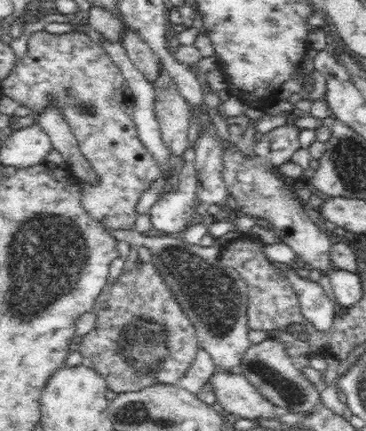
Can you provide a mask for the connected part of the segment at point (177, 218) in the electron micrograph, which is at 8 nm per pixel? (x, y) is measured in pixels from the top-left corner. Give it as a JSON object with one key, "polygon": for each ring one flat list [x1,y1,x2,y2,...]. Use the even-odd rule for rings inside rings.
{"polygon":[[197,140,187,148,187,153,178,157,179,178,176,191,165,191,165,196,153,204,148,213,153,229,158,233,182,233,191,222,194,206,198,202,196,182,198,181,194,161,196,159]]}

